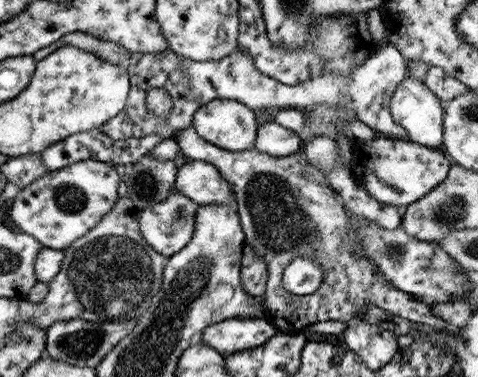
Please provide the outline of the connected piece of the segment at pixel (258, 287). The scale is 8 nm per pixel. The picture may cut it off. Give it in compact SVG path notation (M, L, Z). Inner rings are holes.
M245 246L241 256L241 289L245 289L245 293L255 297L261 297L265 290L265 270L267 265L261 257L257 257L253 253L253 249Z

